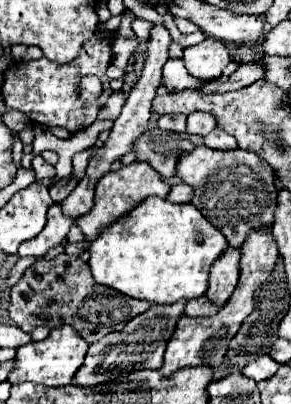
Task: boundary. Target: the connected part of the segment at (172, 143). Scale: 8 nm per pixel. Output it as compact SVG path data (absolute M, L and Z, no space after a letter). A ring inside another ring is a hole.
M154 128L140 134L132 150L136 152L136 162L148 162L162 178L170 178L174 176L180 154L190 152L192 148L194 144L182 134L178 136L176 132Z

